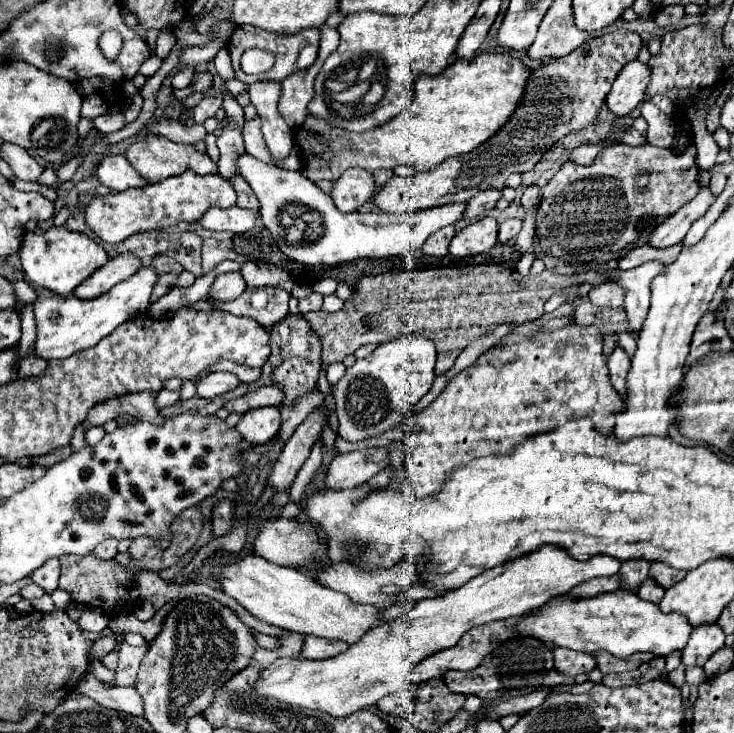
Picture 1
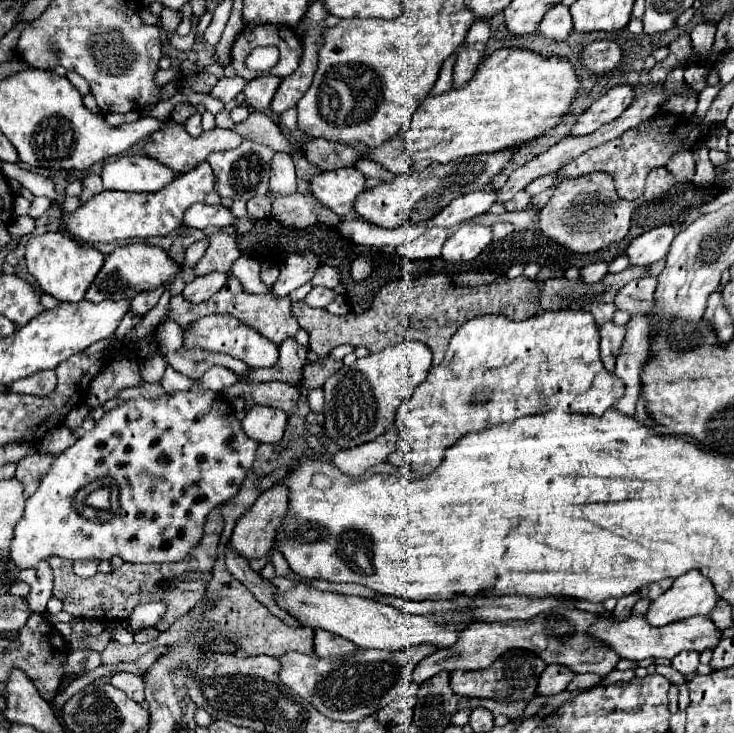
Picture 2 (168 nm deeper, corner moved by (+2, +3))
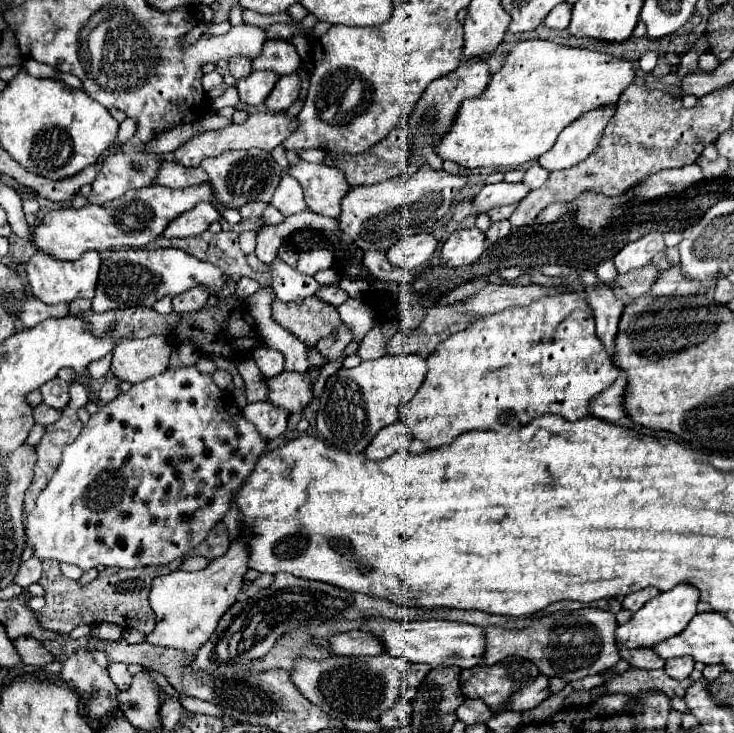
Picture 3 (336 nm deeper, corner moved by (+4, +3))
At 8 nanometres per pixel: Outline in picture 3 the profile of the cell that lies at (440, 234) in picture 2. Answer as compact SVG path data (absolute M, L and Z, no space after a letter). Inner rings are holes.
M416 234L412 238L404 238L404 240L396 242L386 252L386 258L390 264L394 264L398 268L414 270L432 256L436 246L438 246L438 240L432 234Z

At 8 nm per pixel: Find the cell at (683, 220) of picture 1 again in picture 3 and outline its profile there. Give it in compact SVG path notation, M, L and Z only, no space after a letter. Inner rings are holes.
M652 232L628 246L624 246L614 258L614 266L618 274L626 274L634 268L648 264L660 250L664 250L664 236L660 232Z

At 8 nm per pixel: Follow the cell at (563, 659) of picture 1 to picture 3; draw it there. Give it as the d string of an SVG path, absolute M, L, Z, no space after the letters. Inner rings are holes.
M538 676L536 682L532 682L530 686L514 692L510 696L510 700L506 702L504 710L512 710L512 712L524 712L524 710L532 710L536 708L542 700L546 700L550 694L548 690L548 678L546 676Z

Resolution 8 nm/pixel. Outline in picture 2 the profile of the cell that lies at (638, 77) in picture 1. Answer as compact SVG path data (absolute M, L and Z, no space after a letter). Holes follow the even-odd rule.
M618 84L610 88L600 100L596 100L572 126L574 136L584 136L594 130L598 130L602 124L612 122L618 118L634 100L634 88L632 84Z

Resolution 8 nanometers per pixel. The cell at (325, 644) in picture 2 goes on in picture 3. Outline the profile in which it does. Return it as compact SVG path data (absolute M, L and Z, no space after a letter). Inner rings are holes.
M364 630L336 634L330 640L330 648L332 648L332 652L336 652L340 656L378 656L378 654L384 654L382 642L374 634L364 632Z

